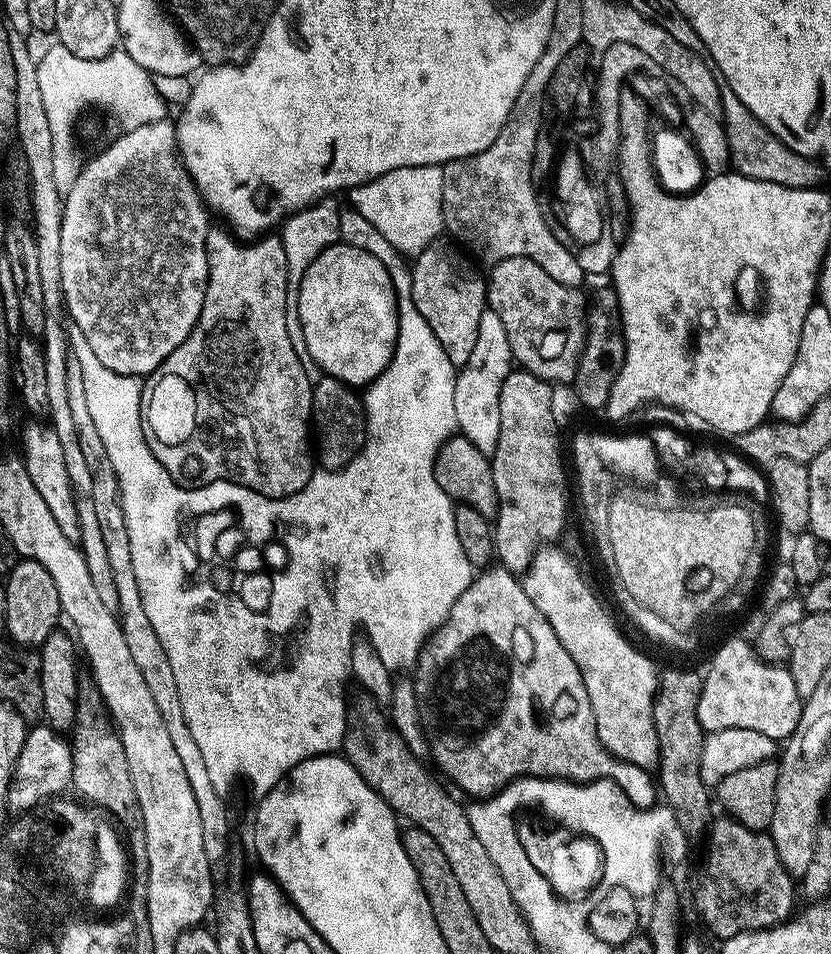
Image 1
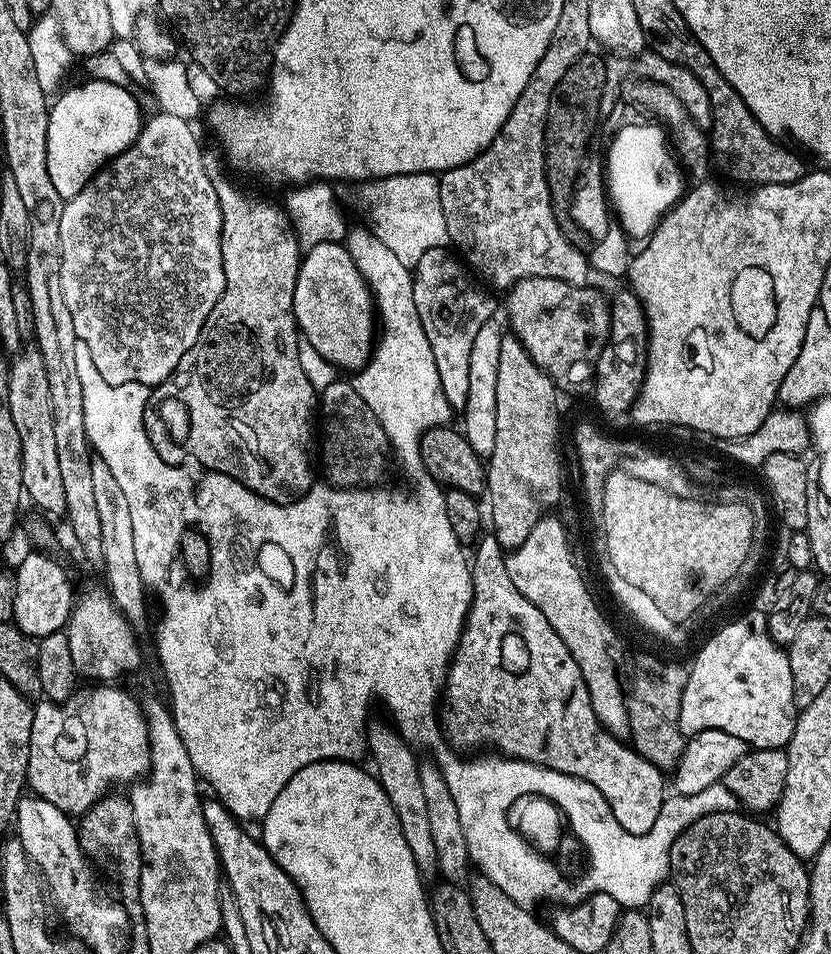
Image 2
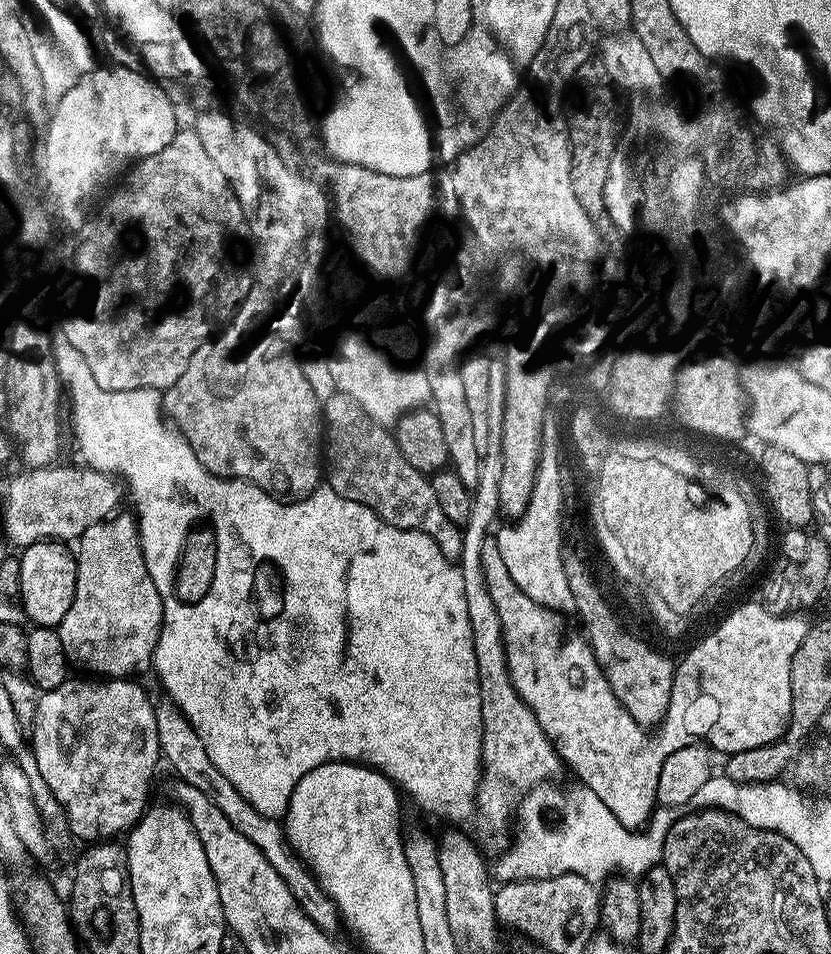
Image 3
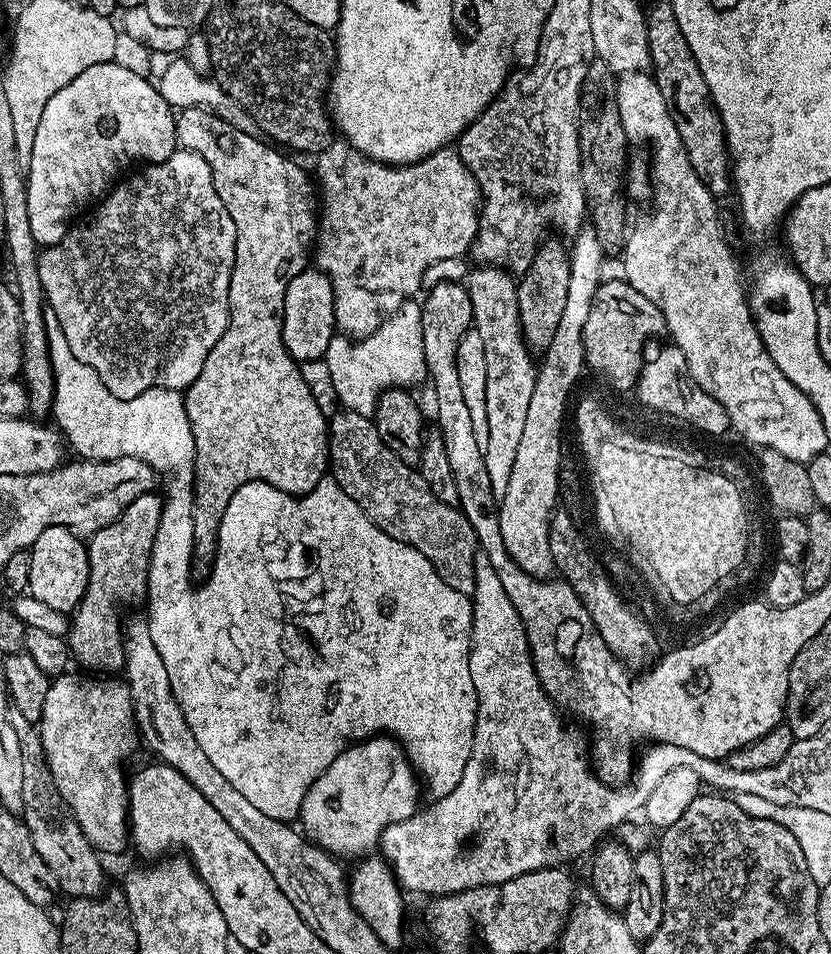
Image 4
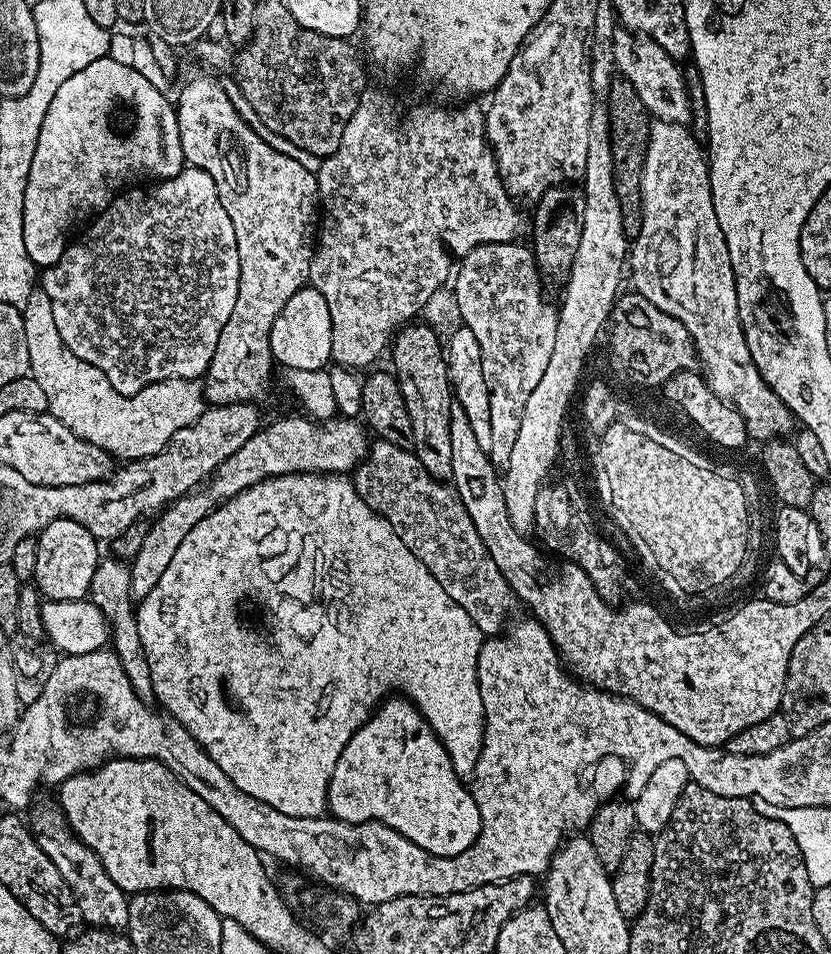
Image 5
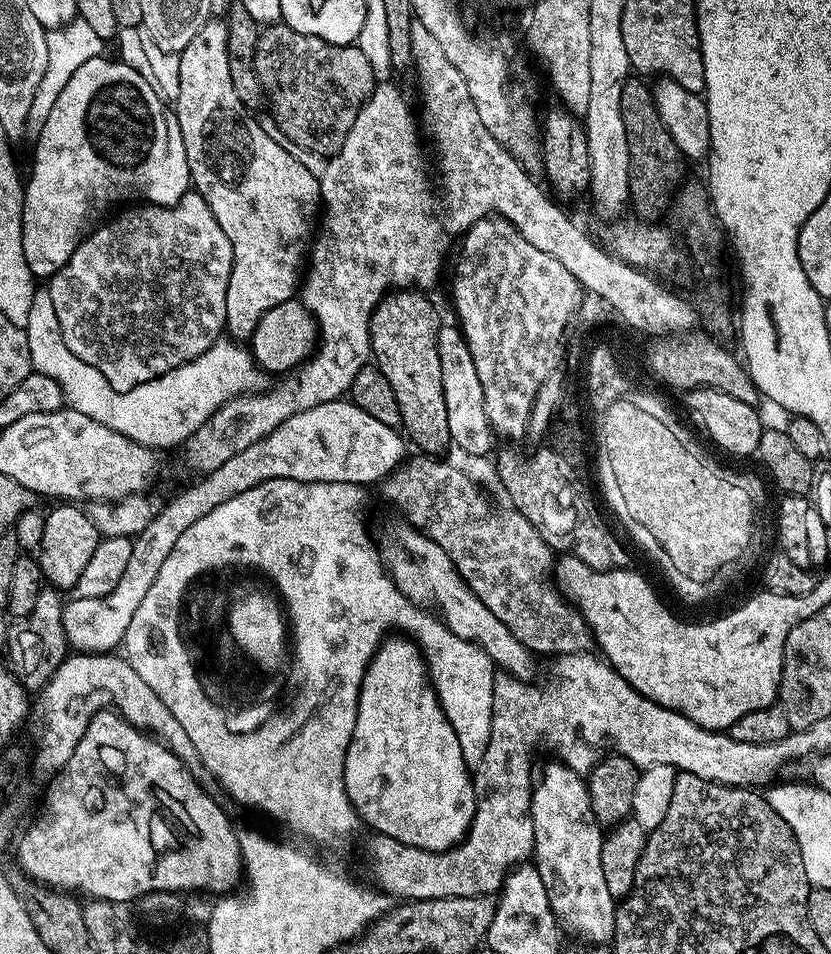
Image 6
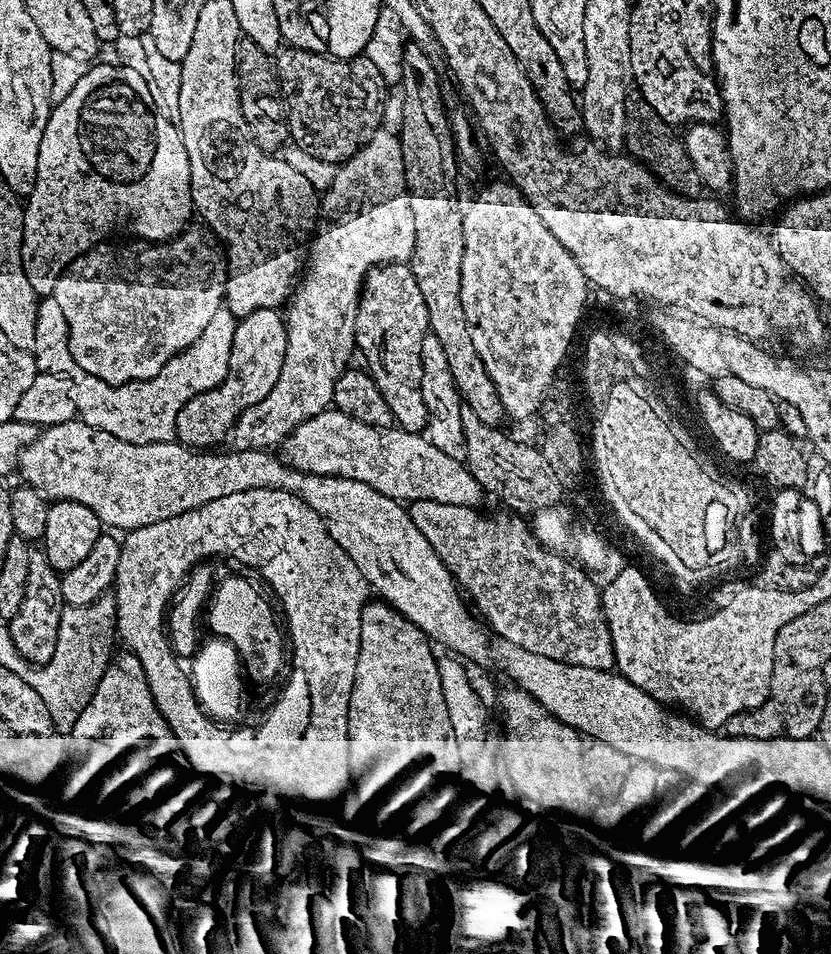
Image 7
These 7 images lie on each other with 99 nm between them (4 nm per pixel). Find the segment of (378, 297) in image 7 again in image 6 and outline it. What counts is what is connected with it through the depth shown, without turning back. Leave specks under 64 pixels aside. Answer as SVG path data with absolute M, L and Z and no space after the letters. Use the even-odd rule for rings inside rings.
M392 290L372 311L370 318L370 342L372 343L371 359L376 367L386 374L386 382L394 389L394 398L398 398L400 422L407 439L417 444L419 451L429 458L440 458L450 448L450 426L446 422L446 400L442 394L442 368L438 362L438 334L442 317L432 305L431 295L420 290Z

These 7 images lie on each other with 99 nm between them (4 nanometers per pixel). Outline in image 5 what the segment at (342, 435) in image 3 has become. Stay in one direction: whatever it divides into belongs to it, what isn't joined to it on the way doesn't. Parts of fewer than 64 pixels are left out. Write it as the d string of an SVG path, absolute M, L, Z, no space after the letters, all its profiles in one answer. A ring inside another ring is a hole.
M379 438L371 441L368 455L356 465L354 483L360 500L366 502L387 527L389 524L393 528L389 529L397 541L424 563L442 590L466 610L481 633L499 633L500 623L514 605L512 587L488 557L482 538L478 538L478 530L474 530L474 522L470 522L470 514L466 514L466 506L462 506L455 488L434 479L426 466L418 462L415 452Z

